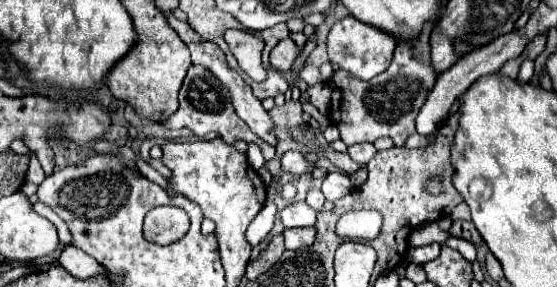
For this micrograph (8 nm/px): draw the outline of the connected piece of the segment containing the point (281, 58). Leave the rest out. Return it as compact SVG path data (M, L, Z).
M285 39L285 41L281 41L279 45L275 45L275 49L271 51L269 63L271 63L275 69L289 71L299 55L301 55L301 49L299 49L291 39Z

